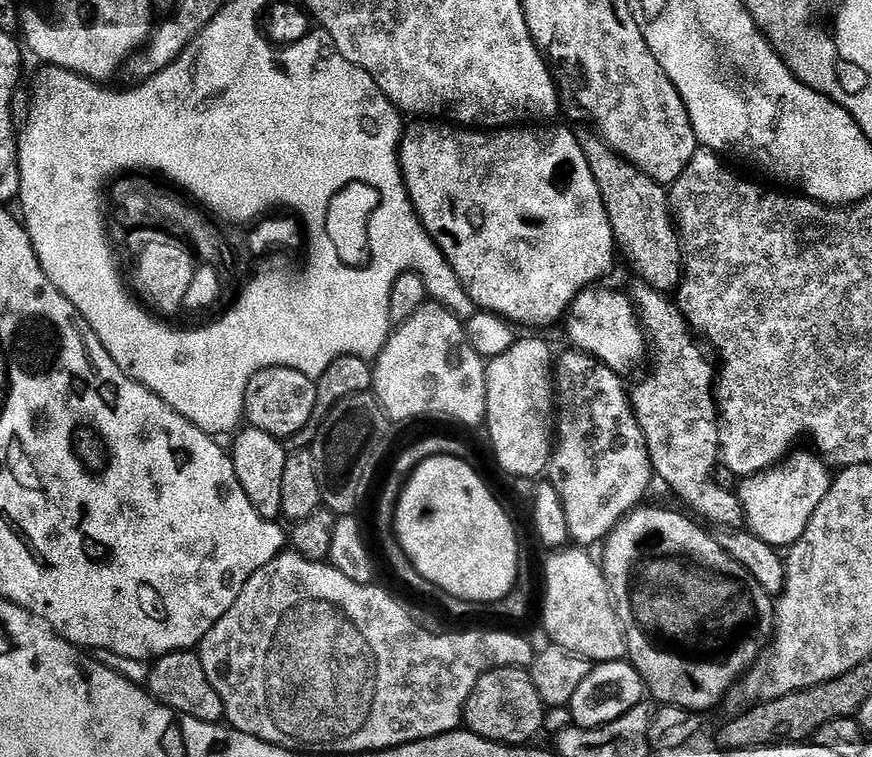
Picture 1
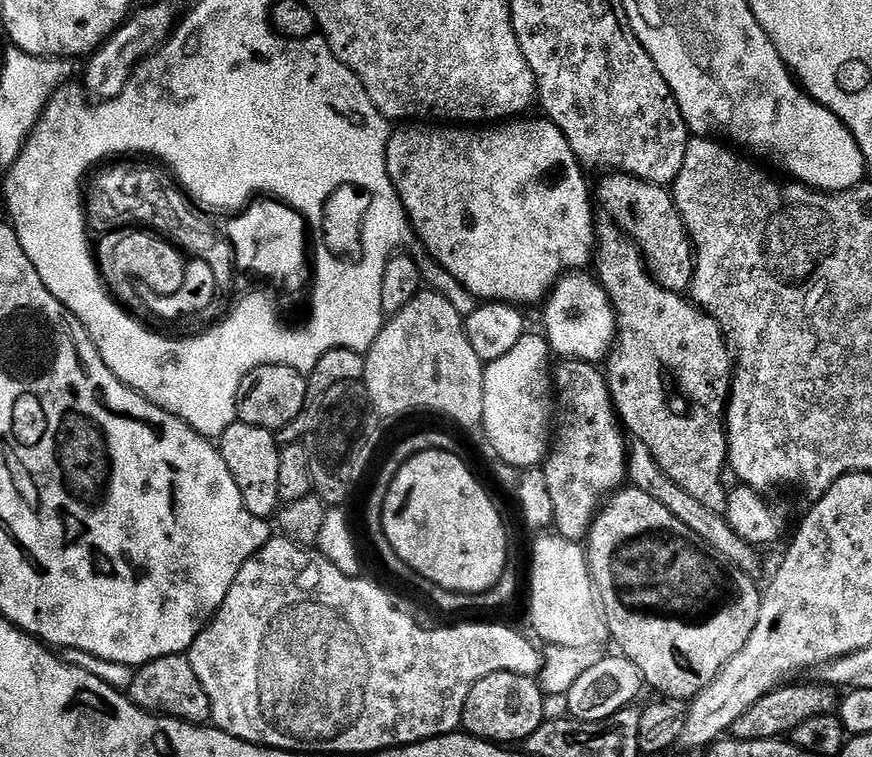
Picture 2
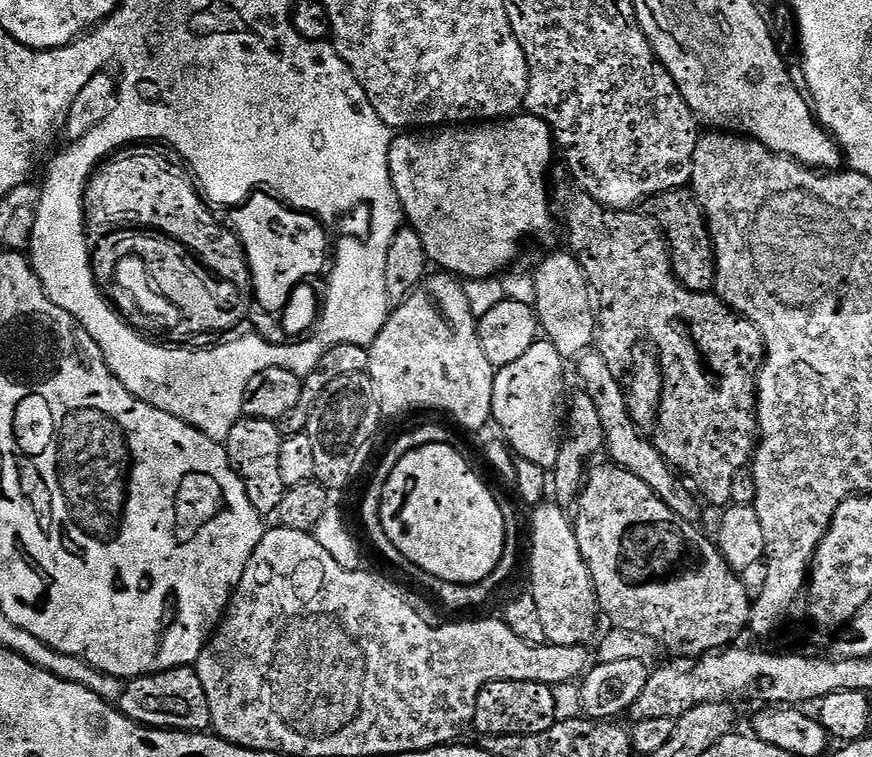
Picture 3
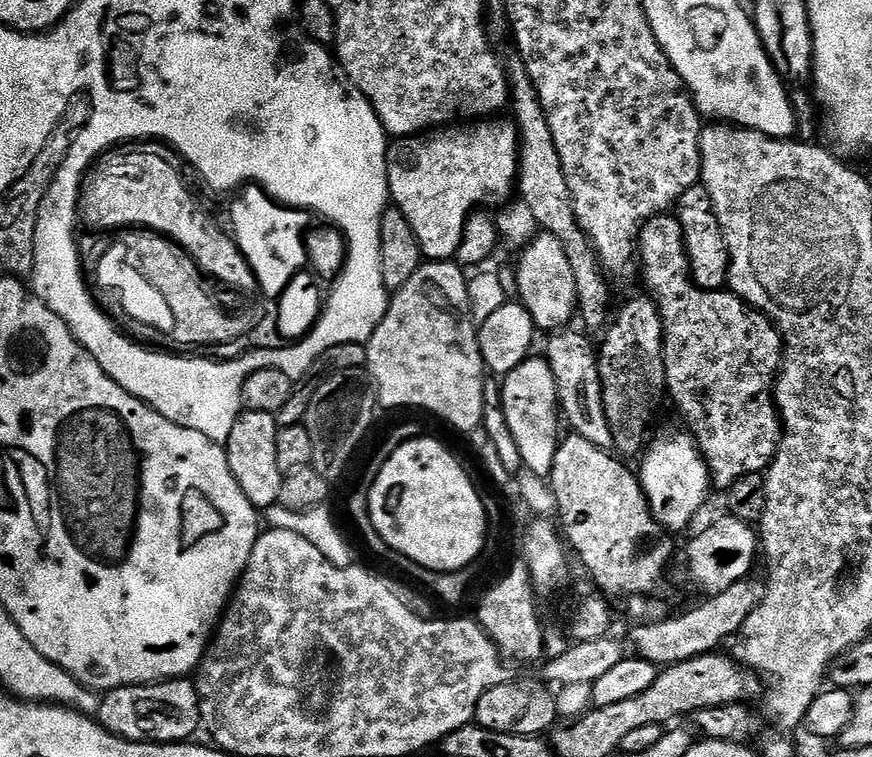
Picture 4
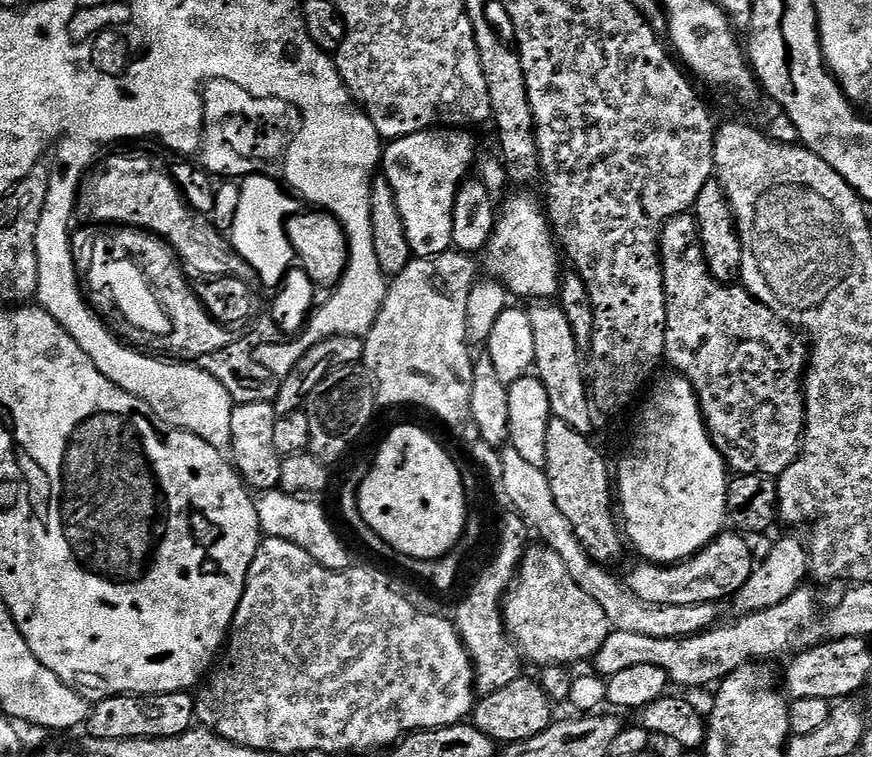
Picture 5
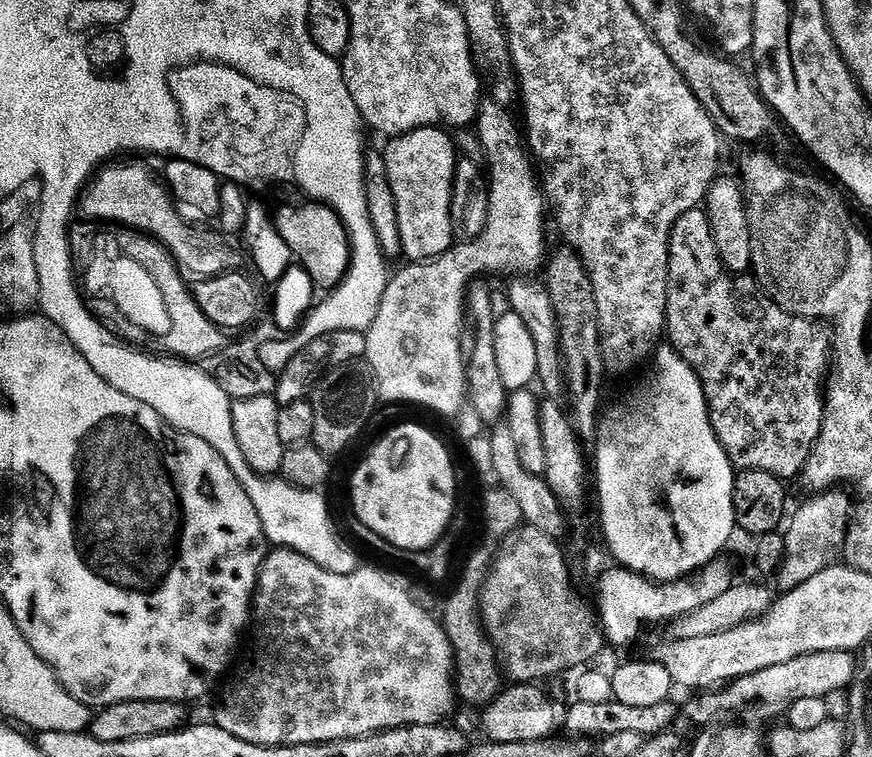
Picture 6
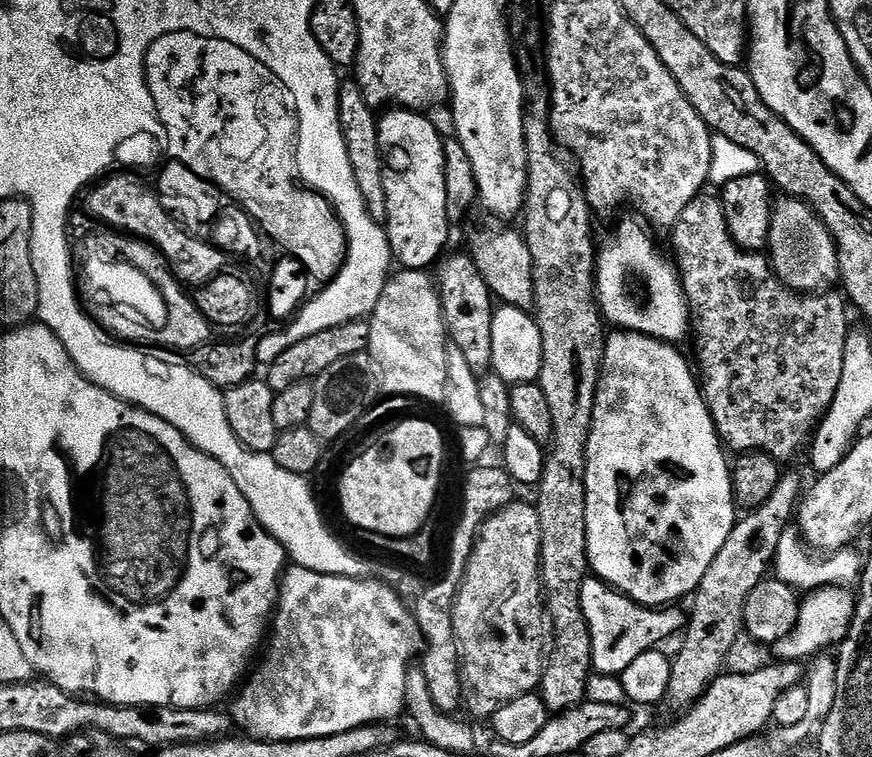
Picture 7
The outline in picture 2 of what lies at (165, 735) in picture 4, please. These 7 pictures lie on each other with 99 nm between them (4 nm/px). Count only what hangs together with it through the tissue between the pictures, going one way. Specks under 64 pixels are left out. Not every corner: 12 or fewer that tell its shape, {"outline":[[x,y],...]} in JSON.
{"outline":[[184,654],[137,668],[142,710],[201,726],[210,698]]}

